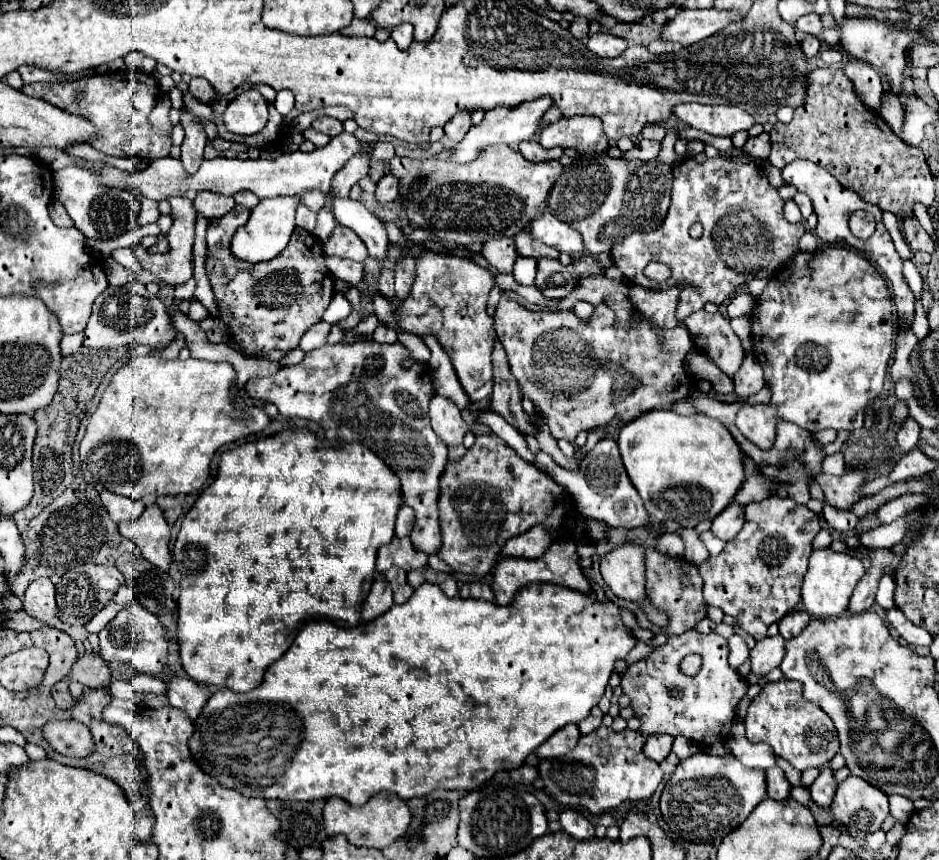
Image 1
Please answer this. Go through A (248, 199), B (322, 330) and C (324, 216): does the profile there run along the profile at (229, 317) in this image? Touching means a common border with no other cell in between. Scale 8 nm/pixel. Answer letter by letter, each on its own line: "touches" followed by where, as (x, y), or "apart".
A: touches (243, 206)
B: touches (307, 330)
C: touches (316, 237)

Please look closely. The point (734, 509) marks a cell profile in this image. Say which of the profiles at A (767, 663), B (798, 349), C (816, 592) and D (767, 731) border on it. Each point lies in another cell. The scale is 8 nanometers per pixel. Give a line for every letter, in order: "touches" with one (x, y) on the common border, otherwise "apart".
A: apart
B: apart
C: apart
D: apart

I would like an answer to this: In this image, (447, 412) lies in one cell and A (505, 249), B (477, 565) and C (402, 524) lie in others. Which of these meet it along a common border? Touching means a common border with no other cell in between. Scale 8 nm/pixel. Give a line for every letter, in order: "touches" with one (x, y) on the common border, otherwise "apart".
A: apart
B: touches (484, 434)
C: apart

